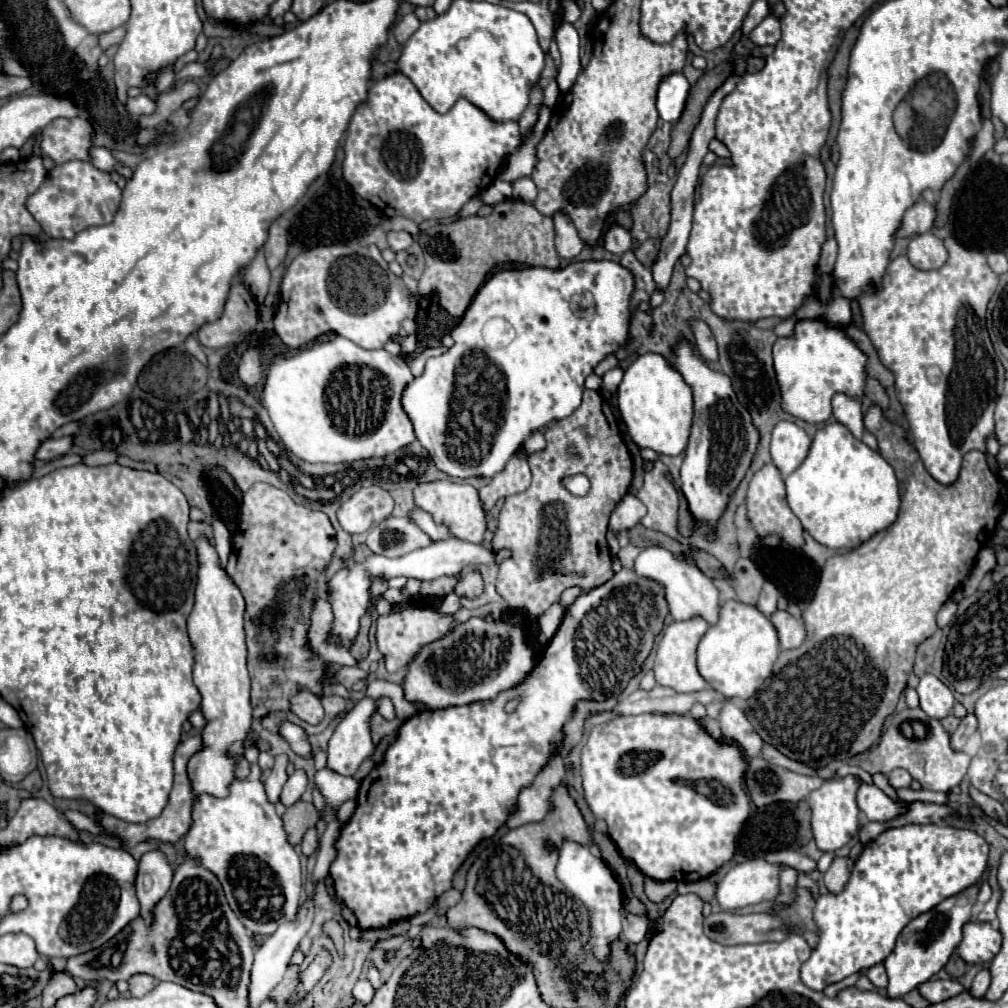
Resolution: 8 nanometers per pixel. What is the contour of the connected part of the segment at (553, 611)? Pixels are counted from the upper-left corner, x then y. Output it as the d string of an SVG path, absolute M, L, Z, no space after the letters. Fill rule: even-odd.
M554 602L540 618L538 618L538 628L540 628L540 634L544 638L552 638L552 634L556 632L556 628L560 626L562 622L562 616L564 616L564 608L560 606L560 602Z

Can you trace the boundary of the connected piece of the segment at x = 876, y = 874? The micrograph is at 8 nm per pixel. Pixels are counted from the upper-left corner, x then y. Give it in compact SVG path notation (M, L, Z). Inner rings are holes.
M910 824L910 826L902 826L902 828L888 828L888 830L884 830L876 840L872 840L872 842L868 842L868 844L864 846L860 858L856 860L856 864L854 864L854 868L852 868L852 876L850 876L850 882L848 882L848 886L844 888L844 892L840 892L840 894L830 894L830 892L828 892L828 894L824 894L824 896L818 896L816 908L814 908L814 920L816 920L816 924L818 924L820 942L818 942L818 948L812 950L810 960L802 966L802 972L800 972L800 974L802 974L802 982L804 982L808 988L812 988L812 990L822 990L826 984L838 982L838 980L842 980L842 978L846 978L846 976L850 976L850 974L854 974L854 972L868 970L870 966L884 962L884 958L886 958L886 956L892 952L892 948L894 948L894 942L896 942L898 934L902 932L902 928L904 928L910 920L914 920L916 916L928 912L928 910L932 910L932 908L934 908L938 902L942 902L944 898L954 896L954 894L958 894L960 890L964 890L964 888L976 884L976 882L982 878L982 874L984 874L984 870L986 870L986 864L988 864L988 844L986 844L986 840L984 840L980 834L976 834L976 832L972 832L972 830L954 828L954 826L936 826L936 824L924 824L924 826Z

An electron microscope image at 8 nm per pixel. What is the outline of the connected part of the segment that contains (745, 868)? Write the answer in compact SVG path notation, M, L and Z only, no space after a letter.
M752 858L730 868L718 882L716 898L724 910L736 910L780 894L780 872L786 864L770 864L764 858Z

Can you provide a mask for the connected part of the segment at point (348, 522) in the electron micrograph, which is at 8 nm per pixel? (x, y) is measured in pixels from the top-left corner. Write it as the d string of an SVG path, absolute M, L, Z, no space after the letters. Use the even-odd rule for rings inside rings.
M382 486L360 488L338 508L338 522L348 534L362 534L374 522L388 518L394 510L394 500Z

